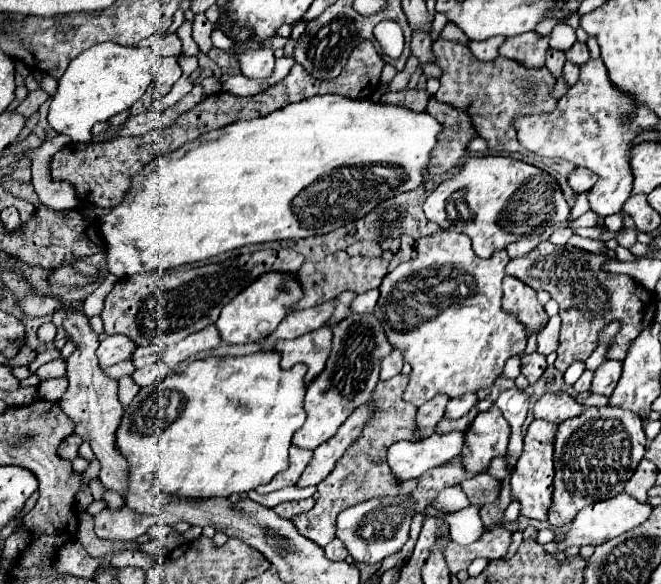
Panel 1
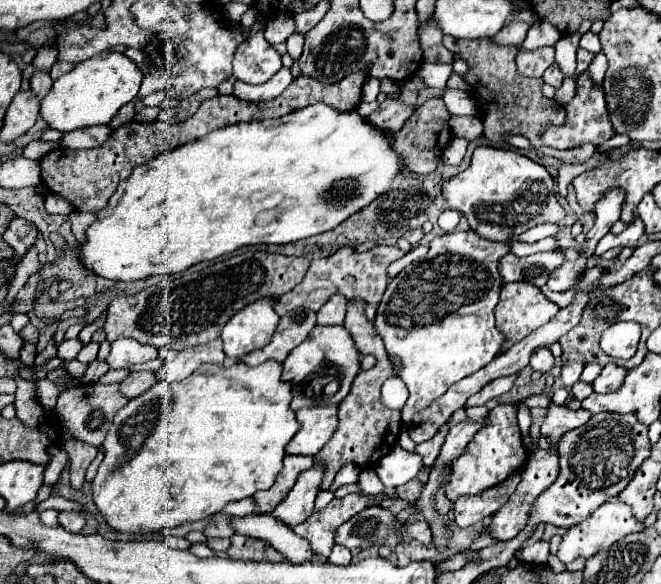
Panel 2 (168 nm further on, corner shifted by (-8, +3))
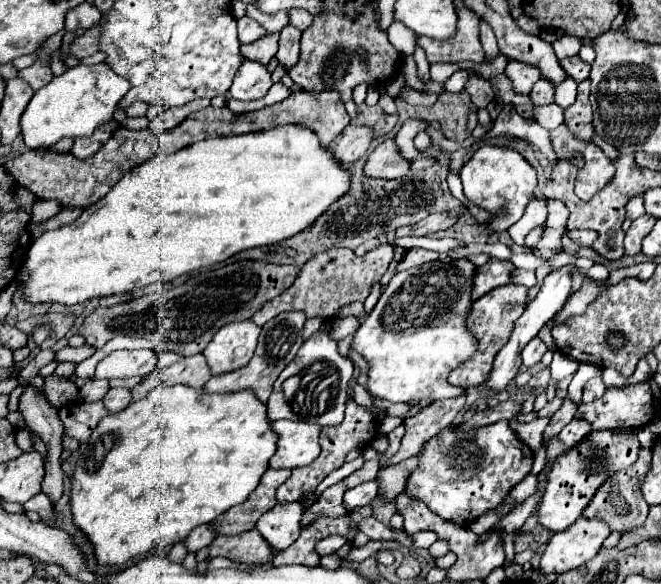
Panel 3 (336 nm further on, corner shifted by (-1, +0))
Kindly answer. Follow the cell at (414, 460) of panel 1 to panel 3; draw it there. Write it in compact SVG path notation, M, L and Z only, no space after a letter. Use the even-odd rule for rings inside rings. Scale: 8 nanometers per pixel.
M376 479L366 481L366 483L360 483L354 489L348 489L346 495L344 495L346 509L350 511L354 507L364 507L364 505L372 503L376 499L376 495L378 495L378 489L380 489L380 483Z

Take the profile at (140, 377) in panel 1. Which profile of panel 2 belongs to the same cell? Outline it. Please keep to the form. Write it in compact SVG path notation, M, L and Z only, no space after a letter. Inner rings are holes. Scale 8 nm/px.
M133 372L119 384L119 390L121 390L121 394L125 394L125 398L131 400L131 398L137 398L139 394L143 394L145 390L149 390L155 382L157 382L157 378L151 372Z

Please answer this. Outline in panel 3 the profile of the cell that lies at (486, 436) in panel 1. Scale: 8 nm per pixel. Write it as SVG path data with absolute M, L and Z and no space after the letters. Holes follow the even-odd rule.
M496 421L492 425L468 433L468 437L466 431L462 433L456 429L444 429L438 437L432 437L424 445L420 467L410 475L406 493L422 499L434 513L438 513L446 521L464 523L474 521L476 517L484 515L490 509L496 509L504 501L508 491L530 473L530 469L532 469L532 451L516 437L516 433L508 427L508 421Z

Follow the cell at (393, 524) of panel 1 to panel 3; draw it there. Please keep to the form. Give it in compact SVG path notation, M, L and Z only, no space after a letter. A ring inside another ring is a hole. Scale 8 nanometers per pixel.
M330 535L330 537L324 537L318 545L316 545L316 551L320 553L320 555L332 555L332 553L336 553L342 545L346 545L348 543L348 539L346 537L342 537L342 535Z

